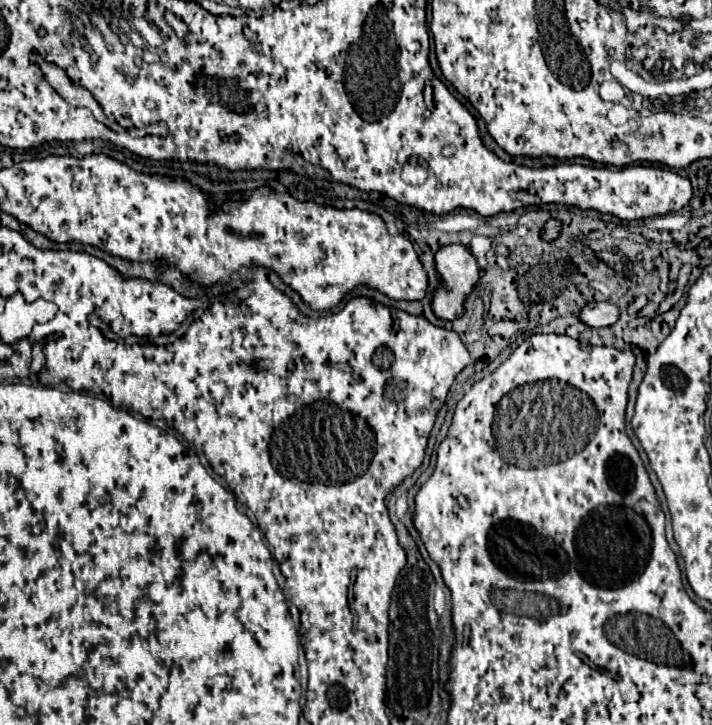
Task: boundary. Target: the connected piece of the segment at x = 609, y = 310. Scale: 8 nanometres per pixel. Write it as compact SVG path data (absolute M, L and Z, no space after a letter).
M610 301L588 303L580 311L580 319L590 327L610 327L620 319L620 309Z

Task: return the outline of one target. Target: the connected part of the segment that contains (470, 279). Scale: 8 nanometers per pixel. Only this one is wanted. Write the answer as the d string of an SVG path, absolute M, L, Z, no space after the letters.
M444 245L436 251L434 255L436 261L436 273L440 277L440 285L434 291L432 297L432 311L438 319L444 321L456 321L458 317L464 315L464 303L468 301L470 293L476 289L476 285L480 283L480 267L478 267L478 259L476 255L464 247L464 245Z

